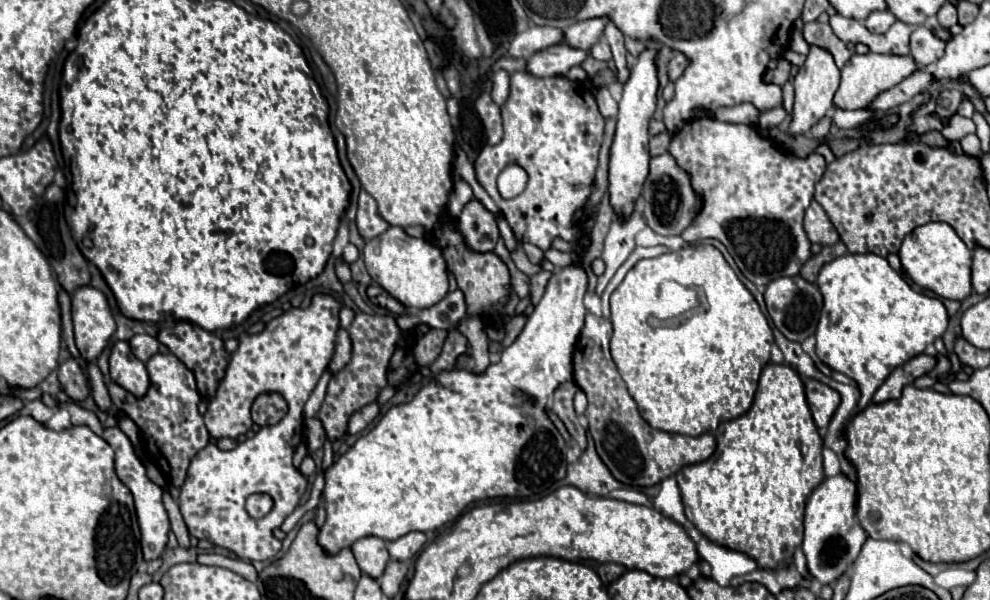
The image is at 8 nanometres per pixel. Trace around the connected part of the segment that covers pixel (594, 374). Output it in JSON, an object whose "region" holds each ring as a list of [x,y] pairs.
{"region":[[[587,314],[573,352],[573,380],[585,392],[589,406],[585,416],[589,420],[589,432],[595,440],[595,448],[609,472],[625,486],[653,486],[663,478],[675,476],[683,466],[707,460],[715,452],[715,436],[683,436],[653,430],[639,414],[635,400],[629,396],[623,378],[609,354],[611,322],[593,314]]]}

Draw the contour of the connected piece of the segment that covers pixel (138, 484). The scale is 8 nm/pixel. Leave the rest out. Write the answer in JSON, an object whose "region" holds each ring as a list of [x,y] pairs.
{"region":[[[119,426],[105,428],[103,440],[107,440],[107,444],[115,450],[115,472],[117,472],[119,480],[131,490],[131,494],[133,494],[133,498],[135,498],[135,510],[137,510],[137,520],[139,520],[139,528],[141,528],[143,558],[145,560],[155,560],[155,558],[159,558],[161,552],[165,550],[167,534],[169,534],[169,518],[167,518],[167,512],[165,512],[165,508],[163,508],[163,502],[161,502],[163,490],[161,490],[155,482],[151,482],[151,480],[147,478],[145,466],[143,466],[141,460],[137,458],[131,440],[125,436],[125,432],[119,430]]]}

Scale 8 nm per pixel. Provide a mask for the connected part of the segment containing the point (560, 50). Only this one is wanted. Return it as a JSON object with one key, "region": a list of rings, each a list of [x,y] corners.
{"region":[[[557,44],[557,46],[549,46],[537,54],[533,54],[527,62],[527,70],[539,78],[545,76],[565,76],[569,72],[569,68],[579,66],[585,62],[585,58],[589,56],[589,50],[581,50],[581,48],[573,48],[569,44]]]}

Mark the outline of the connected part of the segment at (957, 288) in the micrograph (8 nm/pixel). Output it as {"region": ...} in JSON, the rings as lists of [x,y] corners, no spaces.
{"region":[[[929,222],[917,226],[909,236],[905,236],[899,248],[899,258],[909,278],[919,288],[931,290],[937,296],[949,300],[963,300],[971,294],[971,256],[973,254],[965,246],[965,242],[945,222]]]}

